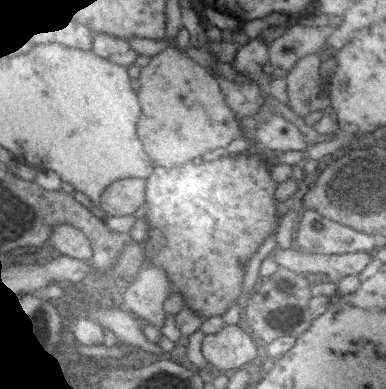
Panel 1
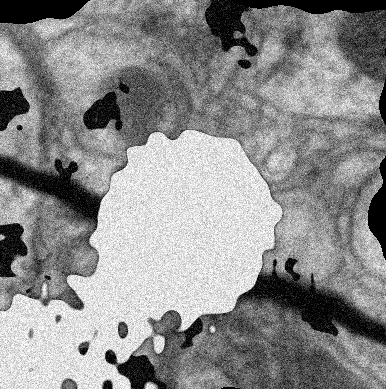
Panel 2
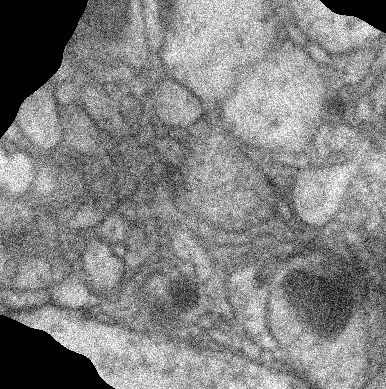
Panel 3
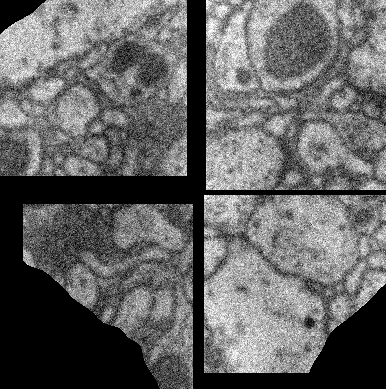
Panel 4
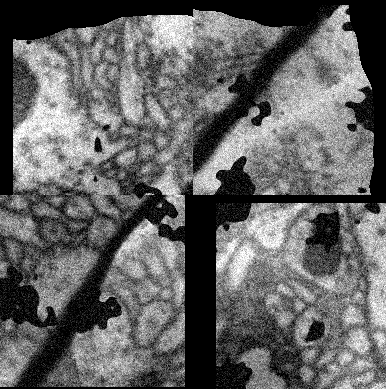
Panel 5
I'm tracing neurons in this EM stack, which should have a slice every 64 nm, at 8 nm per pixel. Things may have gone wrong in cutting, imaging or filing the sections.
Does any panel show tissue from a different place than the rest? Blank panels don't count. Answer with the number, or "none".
none

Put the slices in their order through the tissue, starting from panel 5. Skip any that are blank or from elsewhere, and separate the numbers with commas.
5, 2, 3, 4, 1

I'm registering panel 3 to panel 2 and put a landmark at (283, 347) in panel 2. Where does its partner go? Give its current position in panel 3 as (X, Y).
(106, 54)

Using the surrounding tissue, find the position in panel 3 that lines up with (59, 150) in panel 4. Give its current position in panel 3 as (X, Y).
(76, 235)

